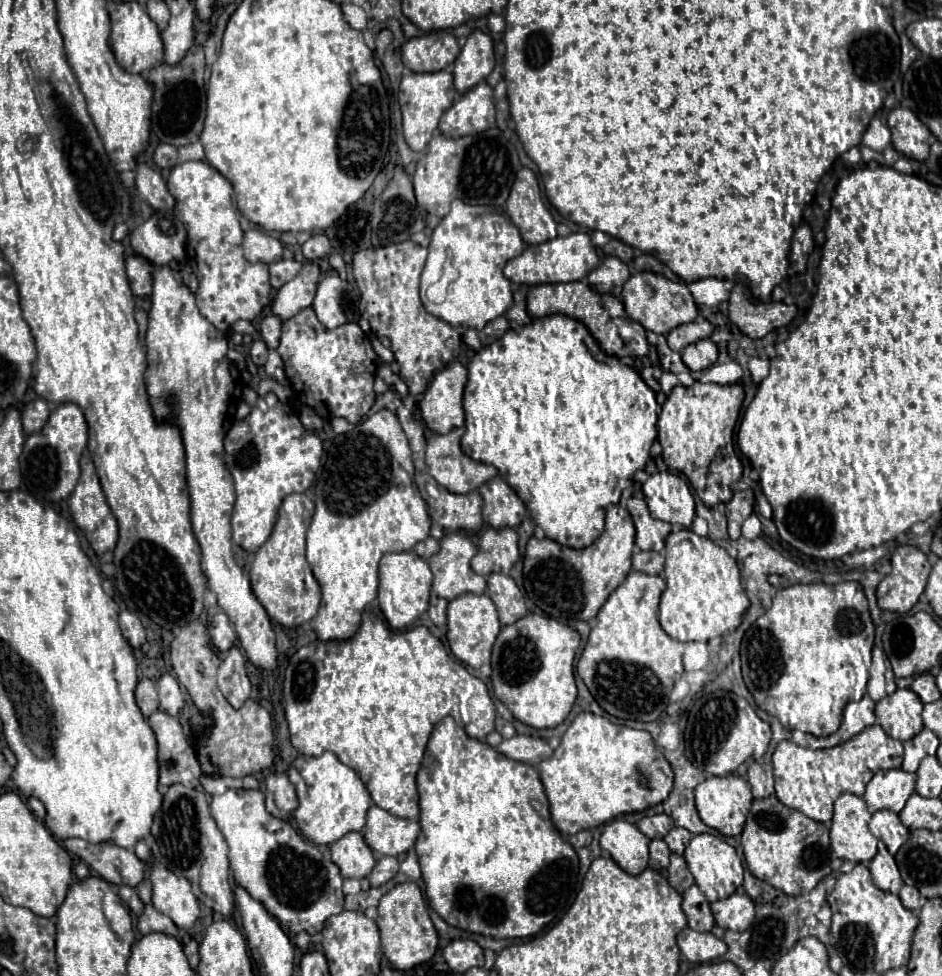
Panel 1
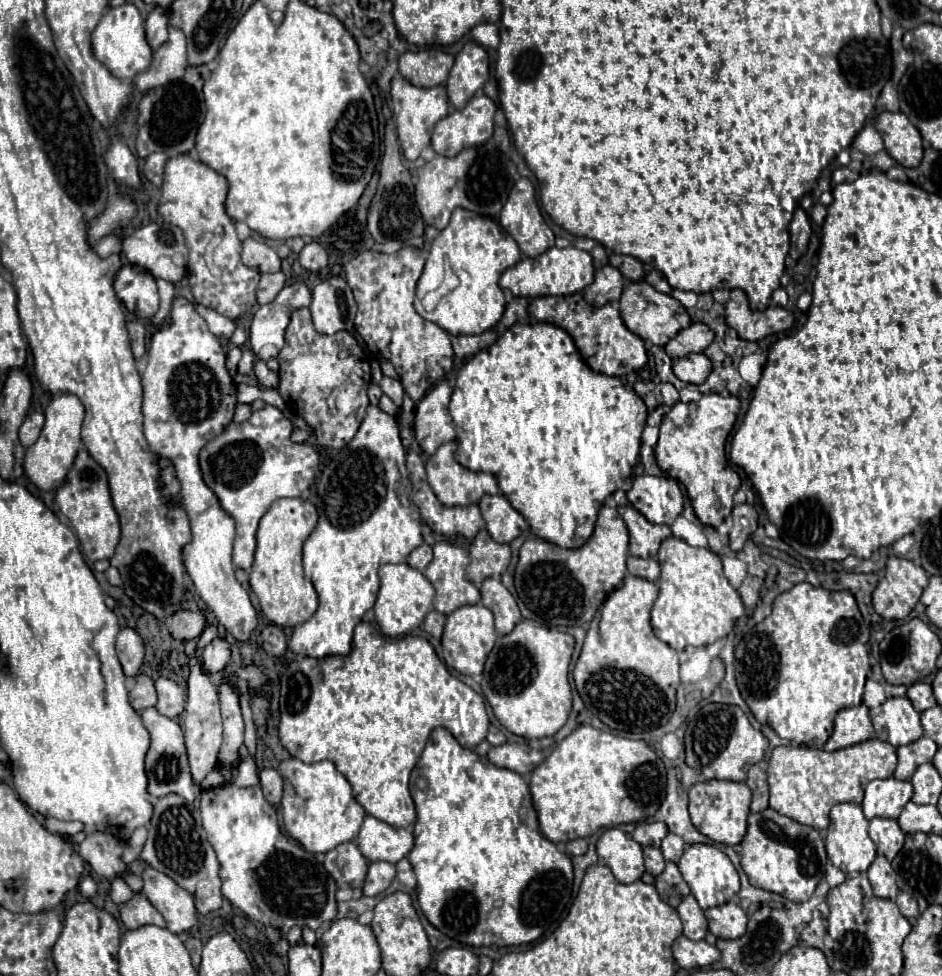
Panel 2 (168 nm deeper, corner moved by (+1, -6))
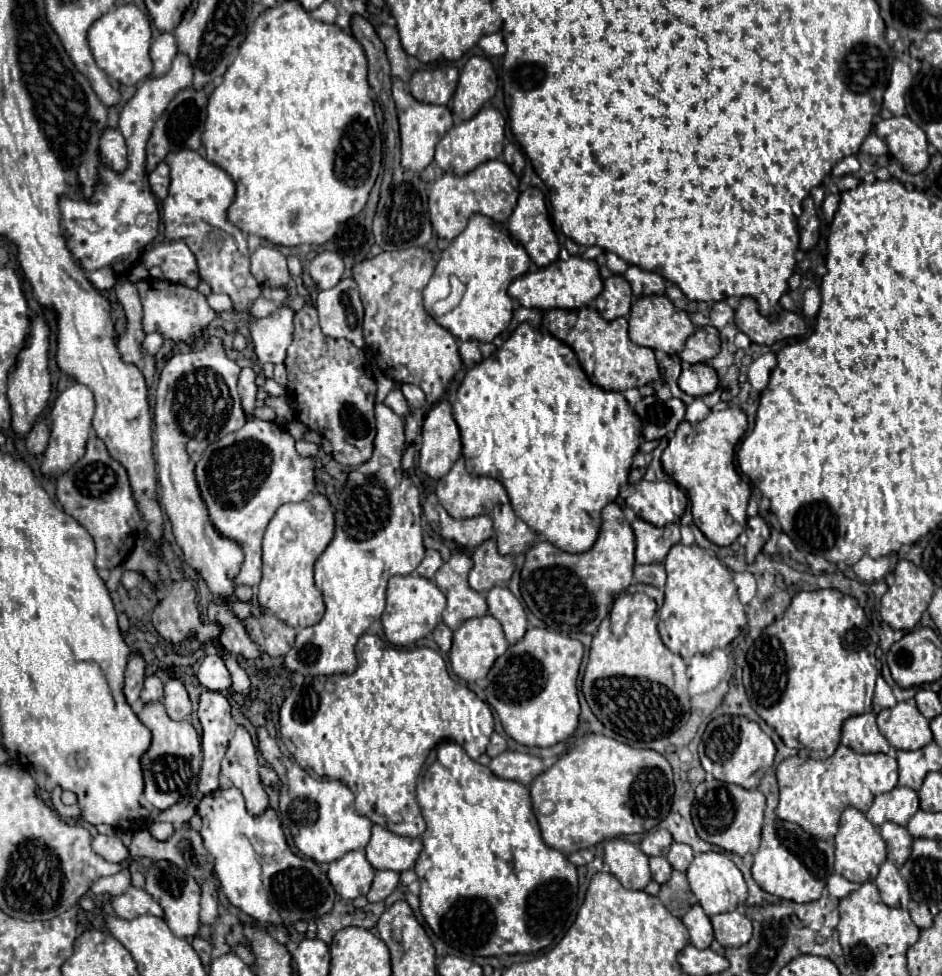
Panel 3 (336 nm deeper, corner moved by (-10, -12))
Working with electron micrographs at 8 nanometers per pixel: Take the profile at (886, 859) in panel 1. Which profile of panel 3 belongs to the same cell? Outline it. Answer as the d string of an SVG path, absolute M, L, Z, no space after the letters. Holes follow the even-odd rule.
M886 860L880 866L880 872L878 872L874 884L878 886L880 896L882 896L882 902L886 906L894 906L894 908L906 908L908 906L908 902L910 902L908 884L900 876L898 868L894 866L894 862Z

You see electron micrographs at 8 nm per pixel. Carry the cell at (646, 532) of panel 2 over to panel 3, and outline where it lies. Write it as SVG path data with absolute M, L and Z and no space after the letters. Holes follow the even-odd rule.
M636 518L632 522L632 530L636 536L636 562L638 564L662 564L668 550L680 542L678 524L658 528L642 518Z

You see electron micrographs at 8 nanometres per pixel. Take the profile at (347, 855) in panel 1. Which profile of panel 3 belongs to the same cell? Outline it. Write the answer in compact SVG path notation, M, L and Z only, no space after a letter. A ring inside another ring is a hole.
M352 850L344 854L340 860L334 860L328 870L328 878L336 888L336 892L342 898L350 898L350 900L368 894L374 874L376 870L366 860L362 850Z

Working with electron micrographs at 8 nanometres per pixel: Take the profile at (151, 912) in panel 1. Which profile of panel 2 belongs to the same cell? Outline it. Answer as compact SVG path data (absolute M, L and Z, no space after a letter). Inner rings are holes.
M135 892L129 902L121 904L119 912L121 912L121 922L129 930L135 930L143 924L155 924L155 926L165 928L163 916L153 908L153 904L141 892Z

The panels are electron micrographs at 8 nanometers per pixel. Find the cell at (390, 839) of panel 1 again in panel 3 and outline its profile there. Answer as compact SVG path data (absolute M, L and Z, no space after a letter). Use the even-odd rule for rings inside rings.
M382 826L372 828L372 838L366 846L366 858L376 870L404 872L414 868L422 850L420 838L398 836Z

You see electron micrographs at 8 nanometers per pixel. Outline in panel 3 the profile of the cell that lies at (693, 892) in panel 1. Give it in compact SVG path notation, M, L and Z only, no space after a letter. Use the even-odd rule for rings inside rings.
M694 904L682 918L682 922L686 924L688 932L690 932L690 942L696 948L708 948L710 942L714 940L714 930L710 924L710 918L704 914L700 904Z

